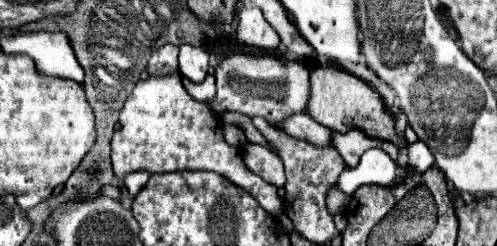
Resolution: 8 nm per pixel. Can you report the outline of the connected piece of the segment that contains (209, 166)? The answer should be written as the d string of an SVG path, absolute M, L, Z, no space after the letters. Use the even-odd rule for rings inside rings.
M180 74L166 76L164 80L140 80L132 96L128 96L120 110L120 128L112 138L112 166L114 174L122 180L130 172L146 170L150 174L166 174L176 170L210 170L226 176L236 186L252 194L258 204L272 216L282 212L282 200L276 186L250 172L240 156L240 148L228 146L222 138L222 120L212 114L204 102L196 102L182 86Z

